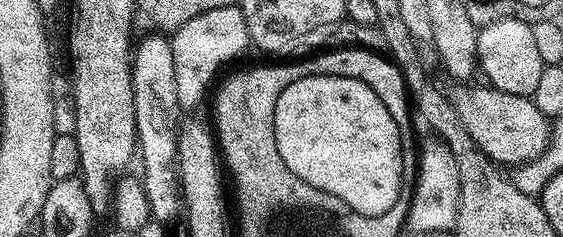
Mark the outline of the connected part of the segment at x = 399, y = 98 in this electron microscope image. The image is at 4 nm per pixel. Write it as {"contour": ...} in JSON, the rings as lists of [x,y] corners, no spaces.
{"contour":[[[365,46],[324,49],[302,62],[281,60],[278,66],[253,66],[250,70],[241,70],[222,84],[213,102],[213,118],[217,121],[215,141],[224,165],[227,170],[229,165],[233,173],[235,190],[249,190],[249,194],[269,194],[269,198],[289,198],[289,202],[293,202],[293,198],[301,198],[301,202],[321,202],[321,206],[329,206],[329,202],[333,202],[331,192],[311,188],[307,180],[299,180],[299,176],[295,176],[287,164],[283,164],[283,156],[279,156],[279,148],[275,144],[275,104],[283,88],[312,74],[329,74],[333,66],[341,66],[341,74],[365,78],[365,82],[369,82],[369,86],[373,86],[373,90],[377,90],[385,102],[389,102],[389,110],[393,110],[393,118],[405,126],[405,134],[415,129],[409,87],[405,85],[401,67],[392,58],[382,51],[368,50]]]}

